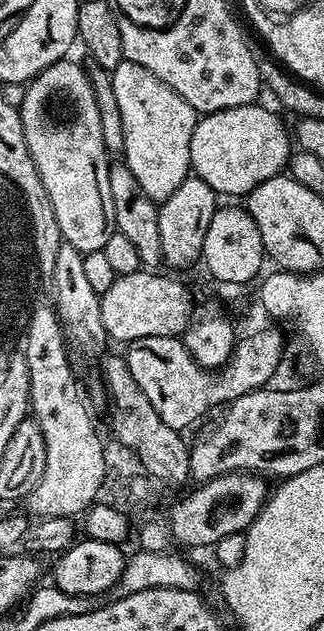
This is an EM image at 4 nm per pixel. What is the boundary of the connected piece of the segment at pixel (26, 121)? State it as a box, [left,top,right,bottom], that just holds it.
[19,59,114,253]

